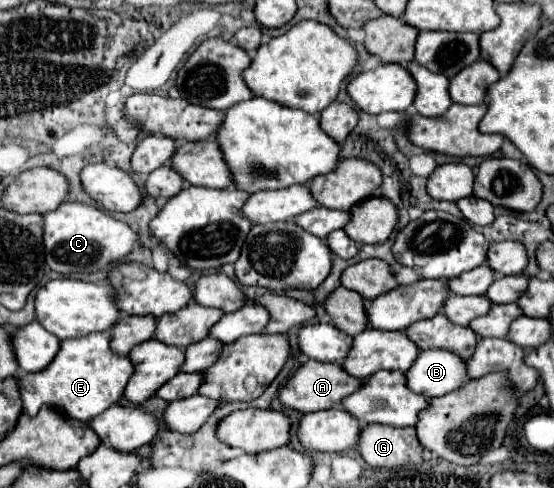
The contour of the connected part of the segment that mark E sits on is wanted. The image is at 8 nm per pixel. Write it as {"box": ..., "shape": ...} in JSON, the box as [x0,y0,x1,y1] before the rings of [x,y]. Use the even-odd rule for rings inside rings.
{"box":[16,332,134,422],"shape":[[[94,332],[78,340],[62,340],[58,354],[42,372],[16,376],[22,410],[28,416],[36,416],[42,406],[50,406],[74,420],[88,422],[122,398],[132,372],[134,366],[128,356],[110,352],[110,332]]]}

